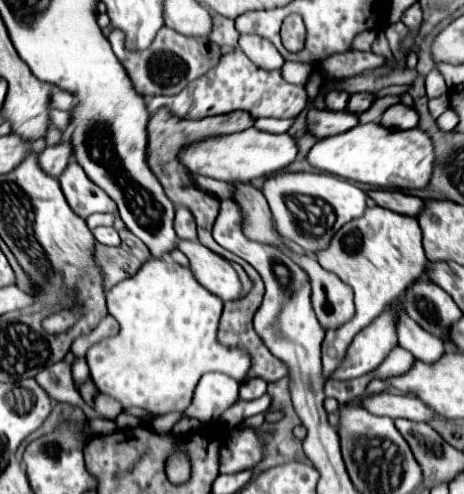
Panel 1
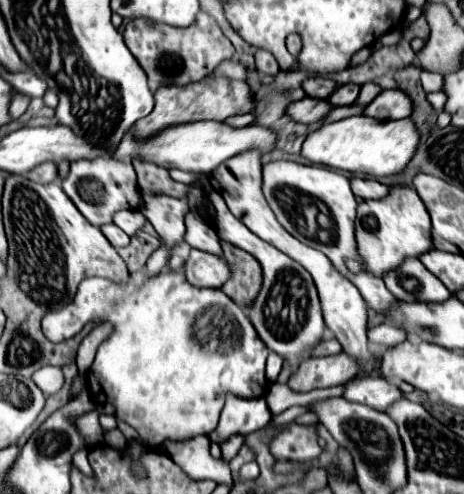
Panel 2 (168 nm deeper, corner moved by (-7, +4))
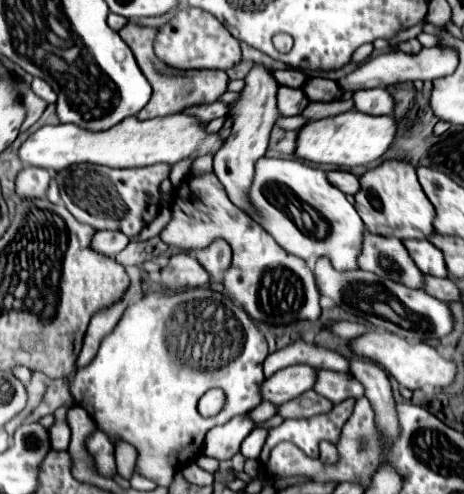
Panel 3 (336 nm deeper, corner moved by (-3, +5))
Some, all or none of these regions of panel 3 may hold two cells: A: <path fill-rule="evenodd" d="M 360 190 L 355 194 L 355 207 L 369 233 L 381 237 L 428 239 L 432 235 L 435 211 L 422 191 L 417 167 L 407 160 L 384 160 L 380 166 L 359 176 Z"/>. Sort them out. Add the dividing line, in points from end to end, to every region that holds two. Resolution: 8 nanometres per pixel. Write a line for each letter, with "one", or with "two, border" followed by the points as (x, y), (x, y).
A: one

